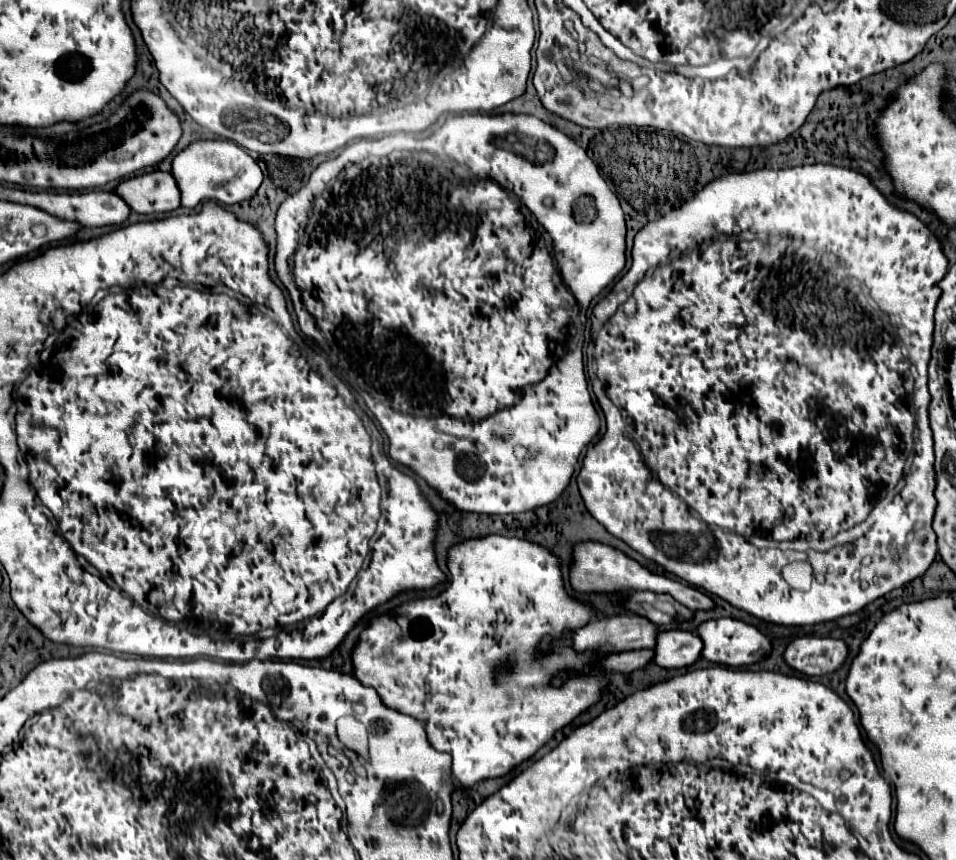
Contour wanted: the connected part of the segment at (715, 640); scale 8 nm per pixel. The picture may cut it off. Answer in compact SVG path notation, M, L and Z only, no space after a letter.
M717 618L717 620L707 620L697 626L697 634L703 638L703 652L701 658L725 666L745 666L759 662L771 652L771 642L765 638L755 626L749 626L741 620L735 618Z

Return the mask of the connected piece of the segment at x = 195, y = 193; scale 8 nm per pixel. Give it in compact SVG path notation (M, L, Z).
M199 140L189 144L173 158L171 174L175 182L179 182L181 206L185 208L195 208L203 200L213 200L227 206L249 200L255 196L263 180L263 172L257 162L243 148L227 140Z

